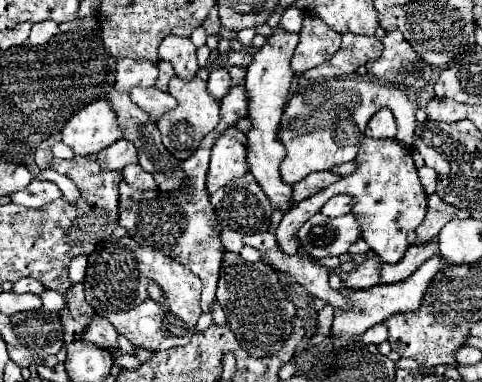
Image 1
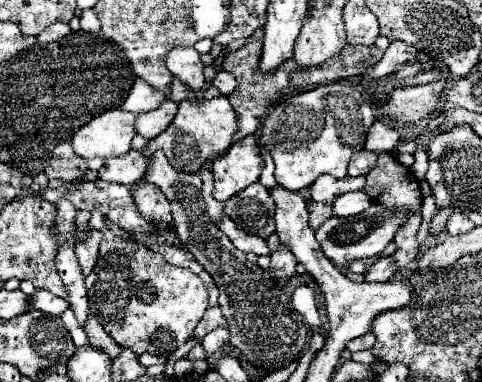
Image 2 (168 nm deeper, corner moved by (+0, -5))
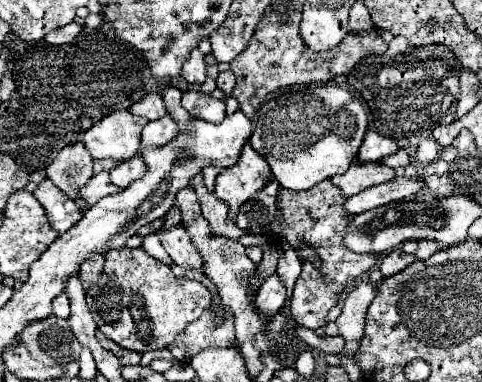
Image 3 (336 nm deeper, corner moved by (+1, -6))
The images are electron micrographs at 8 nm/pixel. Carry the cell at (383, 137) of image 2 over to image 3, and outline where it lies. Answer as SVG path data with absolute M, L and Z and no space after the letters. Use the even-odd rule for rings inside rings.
M368 132L364 136L364 142L362 142L356 158L360 162L380 162L386 156L396 154L396 150L398 150L398 146L396 146L394 140L384 138L384 136L376 134L376 132Z

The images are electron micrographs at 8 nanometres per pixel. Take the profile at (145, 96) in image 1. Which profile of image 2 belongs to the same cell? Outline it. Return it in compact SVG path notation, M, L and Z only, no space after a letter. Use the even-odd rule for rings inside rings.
M165 99L155 111L137 115L135 129L137 129L139 135L143 135L147 139L153 139L171 125L175 113L177 113L177 103L171 101L171 99Z

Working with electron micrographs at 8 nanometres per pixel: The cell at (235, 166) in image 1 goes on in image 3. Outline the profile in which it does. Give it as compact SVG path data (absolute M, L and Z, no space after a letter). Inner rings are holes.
M246 144L240 156L240 162L224 168L214 184L214 192L220 200L228 204L228 218L236 222L236 214L240 206L252 198L258 190L262 190L272 180L272 172L268 162Z

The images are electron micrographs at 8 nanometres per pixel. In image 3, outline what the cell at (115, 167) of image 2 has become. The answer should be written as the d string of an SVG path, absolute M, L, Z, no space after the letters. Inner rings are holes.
M134 156L126 162L122 162L120 166L116 166L112 172L110 172L110 180L118 186L118 188L128 188L130 182L142 178L146 174L146 164L140 156Z

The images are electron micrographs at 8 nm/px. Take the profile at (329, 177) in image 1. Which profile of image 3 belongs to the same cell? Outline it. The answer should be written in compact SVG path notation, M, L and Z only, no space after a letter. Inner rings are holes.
M352 162L352 166L348 168L346 174L332 178L332 184L336 184L344 192L344 196L346 194L354 196L370 186L390 182L394 176L396 176L396 172L380 162L366 162L366 164Z

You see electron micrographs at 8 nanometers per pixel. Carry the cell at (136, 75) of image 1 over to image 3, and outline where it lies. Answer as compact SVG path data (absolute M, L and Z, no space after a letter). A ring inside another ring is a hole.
M148 94L146 98L142 98L140 102L136 102L132 108L130 108L132 114L136 116L144 116L148 120L158 120L162 116L166 116L166 106L162 102L162 98L158 94Z

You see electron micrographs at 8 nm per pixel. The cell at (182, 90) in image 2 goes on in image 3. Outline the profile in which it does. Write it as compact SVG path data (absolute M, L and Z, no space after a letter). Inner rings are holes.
M184 92L182 96L182 106L200 120L212 122L212 124L220 124L226 118L226 102L214 100L210 98L210 94L202 94L202 92Z

